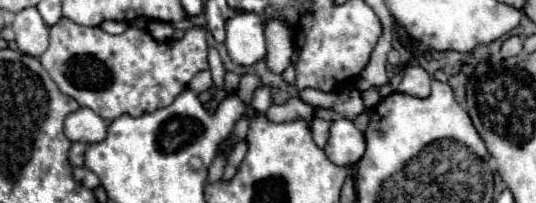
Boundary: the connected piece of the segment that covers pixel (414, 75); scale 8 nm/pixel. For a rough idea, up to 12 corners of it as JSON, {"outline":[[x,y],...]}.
{"outline":[[408,65],[398,91],[424,99],[432,77]]}

